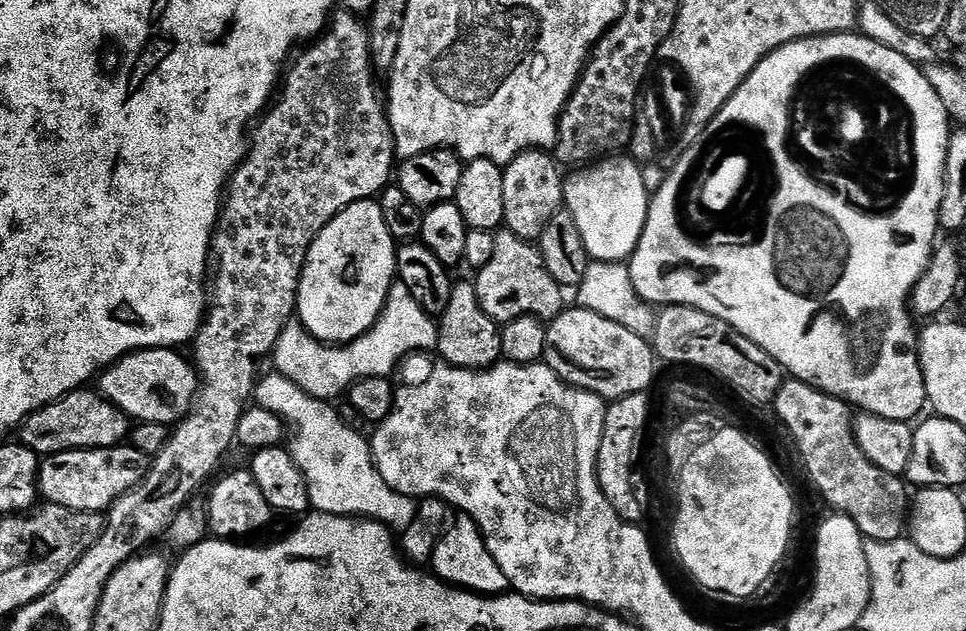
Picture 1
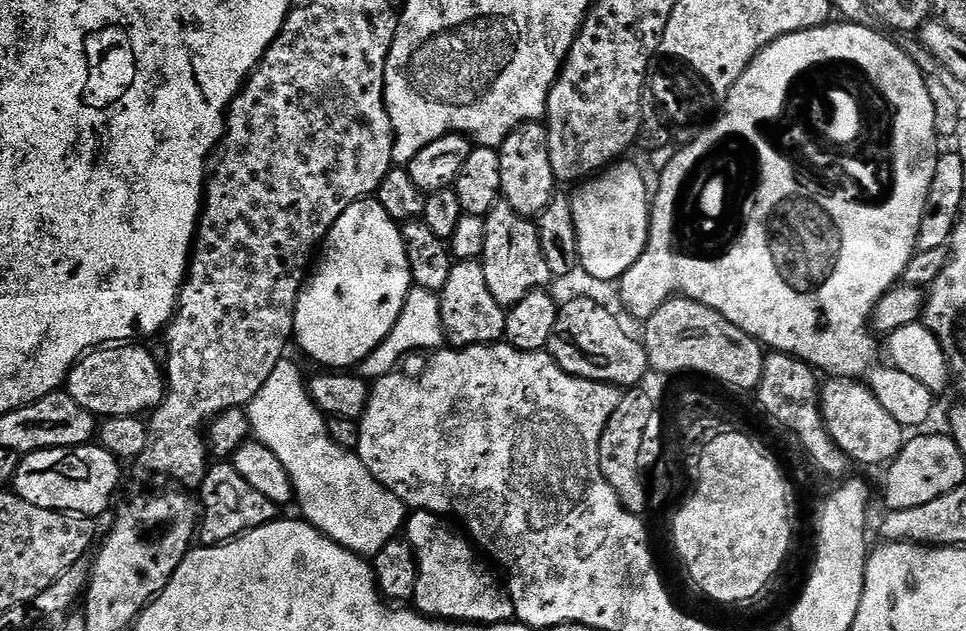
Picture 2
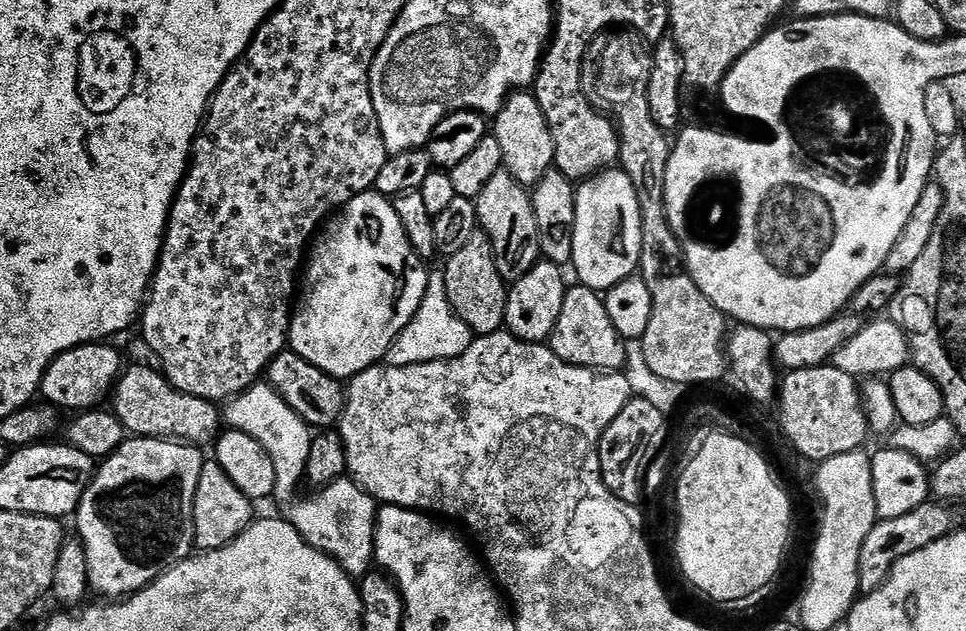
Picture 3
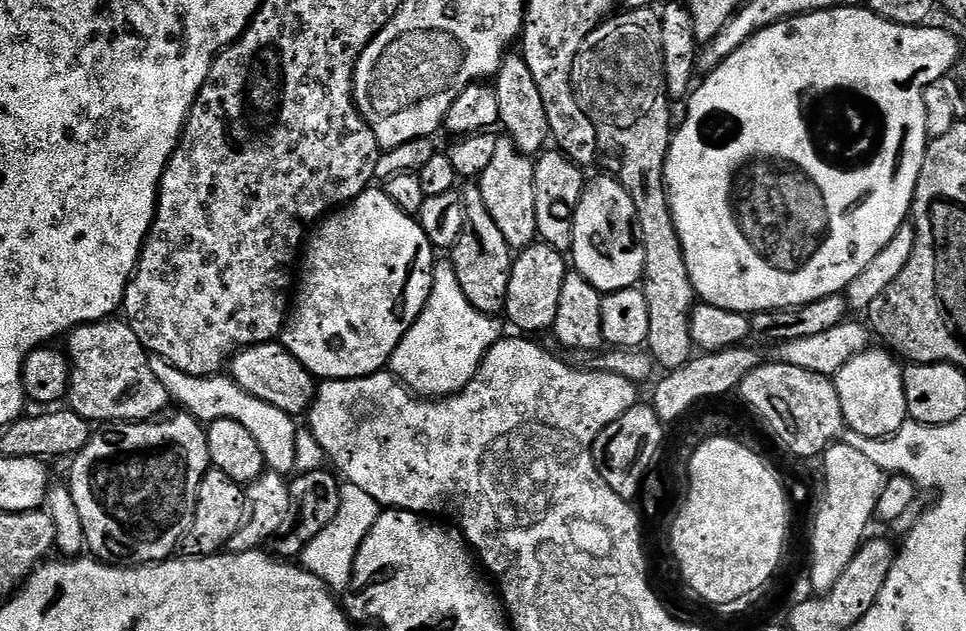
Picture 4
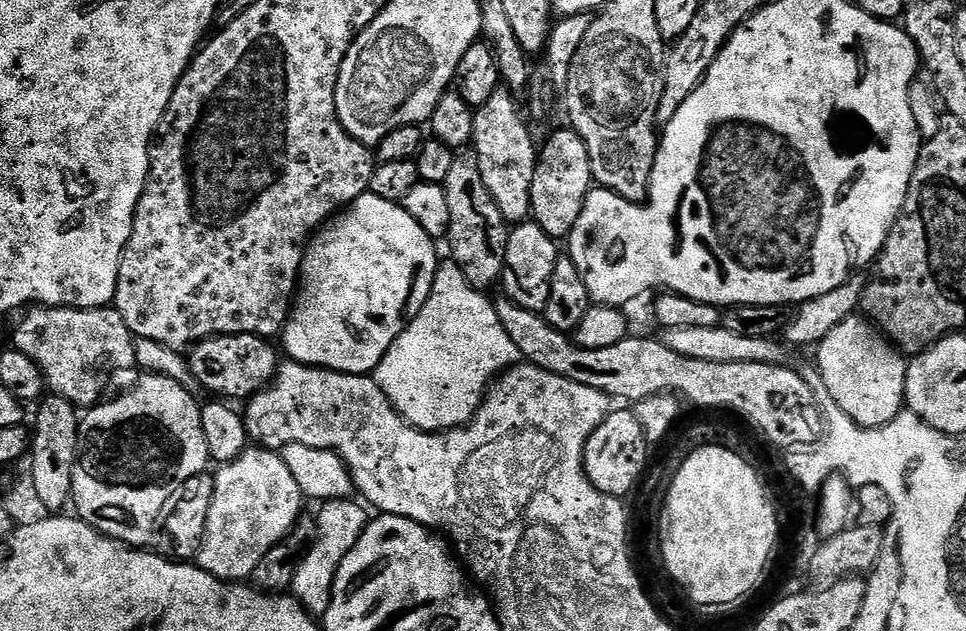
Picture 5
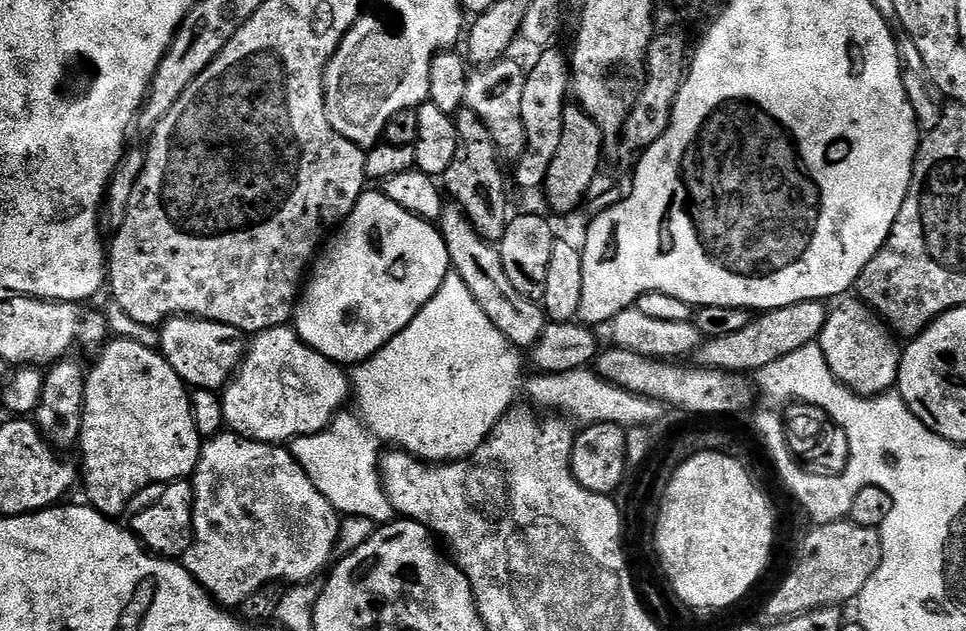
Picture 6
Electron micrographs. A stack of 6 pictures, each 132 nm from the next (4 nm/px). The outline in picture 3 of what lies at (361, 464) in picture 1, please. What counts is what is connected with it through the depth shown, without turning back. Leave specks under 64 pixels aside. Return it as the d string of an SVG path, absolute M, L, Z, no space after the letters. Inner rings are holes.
M257 382L240 396L227 401L222 408L222 420L231 431L250 434L250 438L254 438L262 450L270 454L270 462L274 462L274 500L280 503L279 515L293 524L310 546L337 560L348 576L365 576L373 567L376 555L378 502L351 478L336 480L313 491L313 496L300 496L300 484L305 483L307 459L314 437L307 422L267 382Z

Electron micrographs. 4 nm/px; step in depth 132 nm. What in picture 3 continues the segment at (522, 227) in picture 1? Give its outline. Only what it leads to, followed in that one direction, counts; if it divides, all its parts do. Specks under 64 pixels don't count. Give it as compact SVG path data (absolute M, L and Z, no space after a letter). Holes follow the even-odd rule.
M531 91L513 92L504 101L494 117L494 135L498 138L498 146L502 146L503 171L509 172L525 188L529 190L535 188L545 174L553 171L556 162L554 138L550 134L546 114L542 114L542 106L538 106L536 97Z

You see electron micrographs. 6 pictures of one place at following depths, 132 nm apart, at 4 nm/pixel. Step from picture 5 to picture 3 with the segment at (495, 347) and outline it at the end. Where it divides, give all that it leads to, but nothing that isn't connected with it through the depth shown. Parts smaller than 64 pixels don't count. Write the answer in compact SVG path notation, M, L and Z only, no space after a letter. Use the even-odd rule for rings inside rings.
M436 270L429 275L422 306L418 306L412 321L402 330L402 334L398 334L398 338L390 346L386 360L394 366L414 366L422 362L458 358L471 346L473 339L470 326L466 326L466 322L462 322L462 318L454 314L450 298L446 298L443 271Z

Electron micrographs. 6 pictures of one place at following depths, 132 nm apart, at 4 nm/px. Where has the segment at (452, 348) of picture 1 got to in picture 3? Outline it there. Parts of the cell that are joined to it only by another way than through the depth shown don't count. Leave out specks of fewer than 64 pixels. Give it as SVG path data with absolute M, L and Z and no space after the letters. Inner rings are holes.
M477 230L474 238L458 250L458 254L447 257L442 271L446 282L446 298L450 298L450 306L466 326L476 336L489 336L492 332L504 328L506 318L506 298L509 285L498 274L498 266L494 258L494 250L490 246L490 238L483 230Z

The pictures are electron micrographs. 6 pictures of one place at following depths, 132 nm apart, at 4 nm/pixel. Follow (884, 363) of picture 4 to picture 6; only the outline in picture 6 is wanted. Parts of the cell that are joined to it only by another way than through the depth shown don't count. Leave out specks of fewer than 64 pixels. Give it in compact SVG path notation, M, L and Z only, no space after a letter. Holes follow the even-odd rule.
M843 297L837 304L837 308L829 311L818 341L831 372L836 380L865 398L891 391L897 385L900 374L901 353L893 345L895 337L876 313L857 297Z

